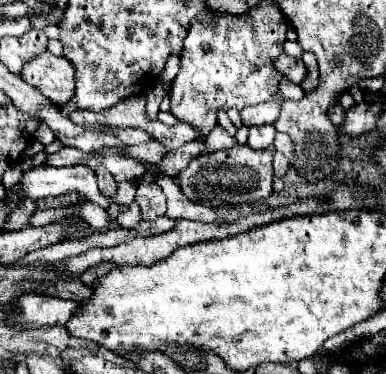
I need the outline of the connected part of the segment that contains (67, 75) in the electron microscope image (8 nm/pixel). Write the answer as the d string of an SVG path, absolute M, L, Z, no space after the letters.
M48 51L28 61L20 77L54 103L66 103L74 95L74 67Z

